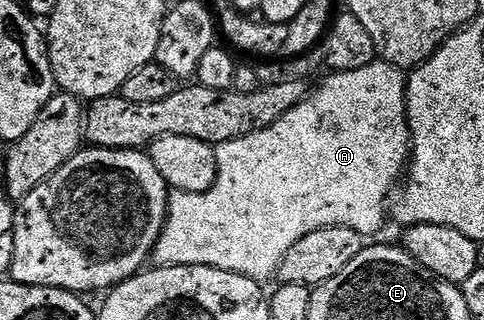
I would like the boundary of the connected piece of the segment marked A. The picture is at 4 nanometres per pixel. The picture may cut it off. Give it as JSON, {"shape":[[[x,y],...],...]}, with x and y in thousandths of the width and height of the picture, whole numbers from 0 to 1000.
{"shape":[[[773,191],[750,203],[750,216],[725,216],[723,222],[692,222],[674,231],[663,275],[640,281],[630,313],[610,341],[601,341],[568,391],[560,391],[541,409],[529,409],[523,422],[504,422],[500,434],[479,434],[467,447],[446,450],[448,478],[448,559],[430,597],[411,603],[386,603],[384,597],[357,597],[349,613],[349,663],[341,678],[341,713],[324,744],[316,769],[314,819],[329,834],[450,834],[477,853],[508,859],[514,872],[550,878],[564,872],[572,853],[572,831],[581,825],[581,806],[634,728],[669,709],[715,709],[733,716],[733,728],[769,741],[795,697],[795,659],[800,672],[800,634],[795,619],[812,584],[820,556],[831,556],[841,522],[841,500],[849,484],[845,441],[845,391],[837,381],[837,263],[841,234],[835,219],[793,191]]]}

